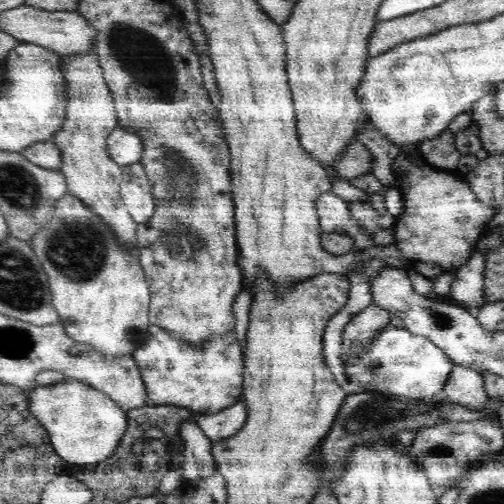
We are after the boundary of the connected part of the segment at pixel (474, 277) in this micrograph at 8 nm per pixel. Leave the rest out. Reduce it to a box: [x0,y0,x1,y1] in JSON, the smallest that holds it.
[450,250,486,309]

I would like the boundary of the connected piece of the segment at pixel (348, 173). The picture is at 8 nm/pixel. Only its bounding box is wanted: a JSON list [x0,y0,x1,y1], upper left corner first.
[333,141,372,181]

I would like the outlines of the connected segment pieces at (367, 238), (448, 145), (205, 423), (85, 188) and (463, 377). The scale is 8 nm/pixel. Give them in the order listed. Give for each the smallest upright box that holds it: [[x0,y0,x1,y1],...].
[[315,191,375,255],[418,129,461,171],[198,396,247,445],[53,49,138,248],[436,364,488,410]]

